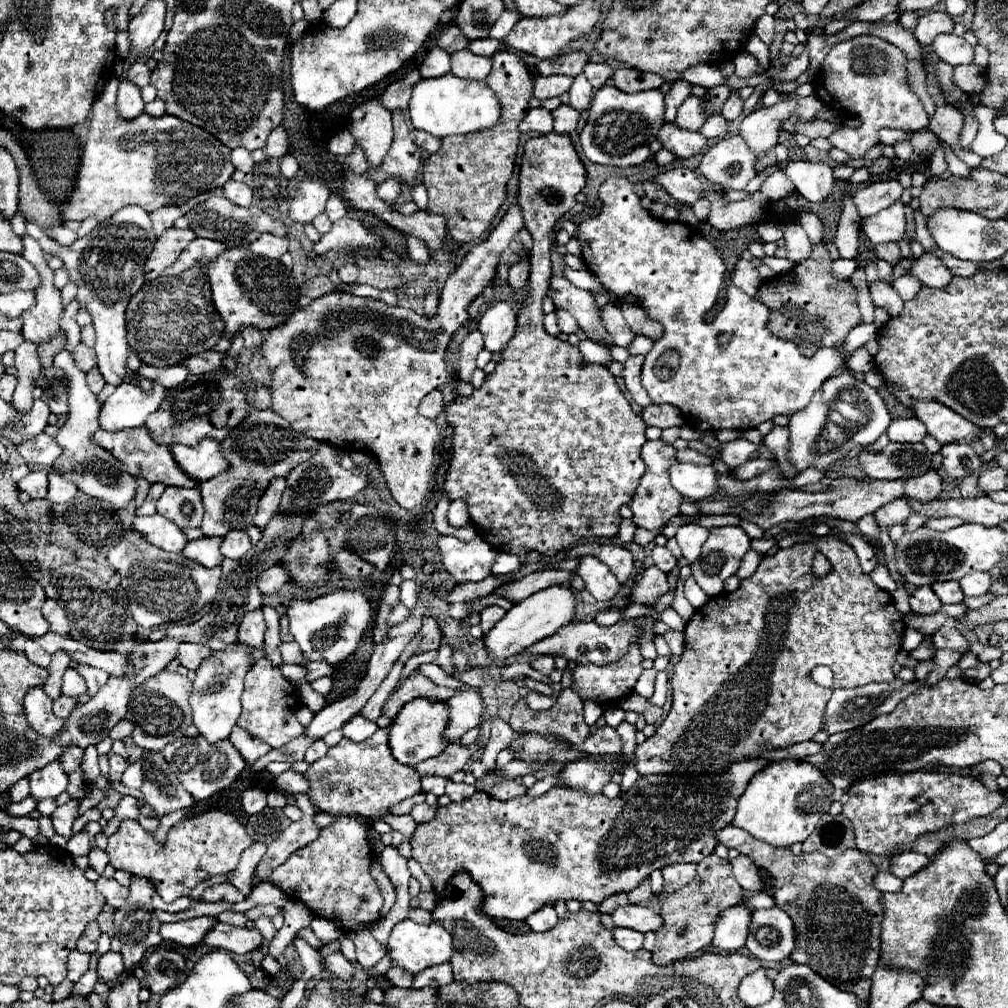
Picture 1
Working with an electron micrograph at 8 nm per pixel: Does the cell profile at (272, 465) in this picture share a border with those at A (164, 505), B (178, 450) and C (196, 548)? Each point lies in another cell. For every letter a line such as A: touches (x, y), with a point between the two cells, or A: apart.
A: touches (202, 506)
B: touches (224, 468)
C: touches (213, 536)

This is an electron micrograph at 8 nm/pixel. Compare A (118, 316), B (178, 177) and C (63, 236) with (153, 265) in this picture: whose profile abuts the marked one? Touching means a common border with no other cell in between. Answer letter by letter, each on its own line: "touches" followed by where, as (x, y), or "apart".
A: touches (146, 260)
B: apart
C: apart

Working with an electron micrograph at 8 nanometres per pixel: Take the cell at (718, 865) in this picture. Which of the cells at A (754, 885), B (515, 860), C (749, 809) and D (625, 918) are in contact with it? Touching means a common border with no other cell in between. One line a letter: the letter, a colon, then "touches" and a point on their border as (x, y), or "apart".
A: touches (735, 878)
B: touches (705, 857)
C: apart
D: touches (662, 921)

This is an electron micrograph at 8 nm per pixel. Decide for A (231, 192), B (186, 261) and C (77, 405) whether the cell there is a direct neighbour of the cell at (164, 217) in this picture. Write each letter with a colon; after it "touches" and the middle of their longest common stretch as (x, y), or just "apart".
A: apart
B: apart
C: apart

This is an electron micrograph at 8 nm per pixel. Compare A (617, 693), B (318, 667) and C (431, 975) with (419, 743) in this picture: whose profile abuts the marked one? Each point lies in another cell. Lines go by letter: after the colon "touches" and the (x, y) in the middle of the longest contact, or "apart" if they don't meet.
A: apart
B: apart
C: apart

